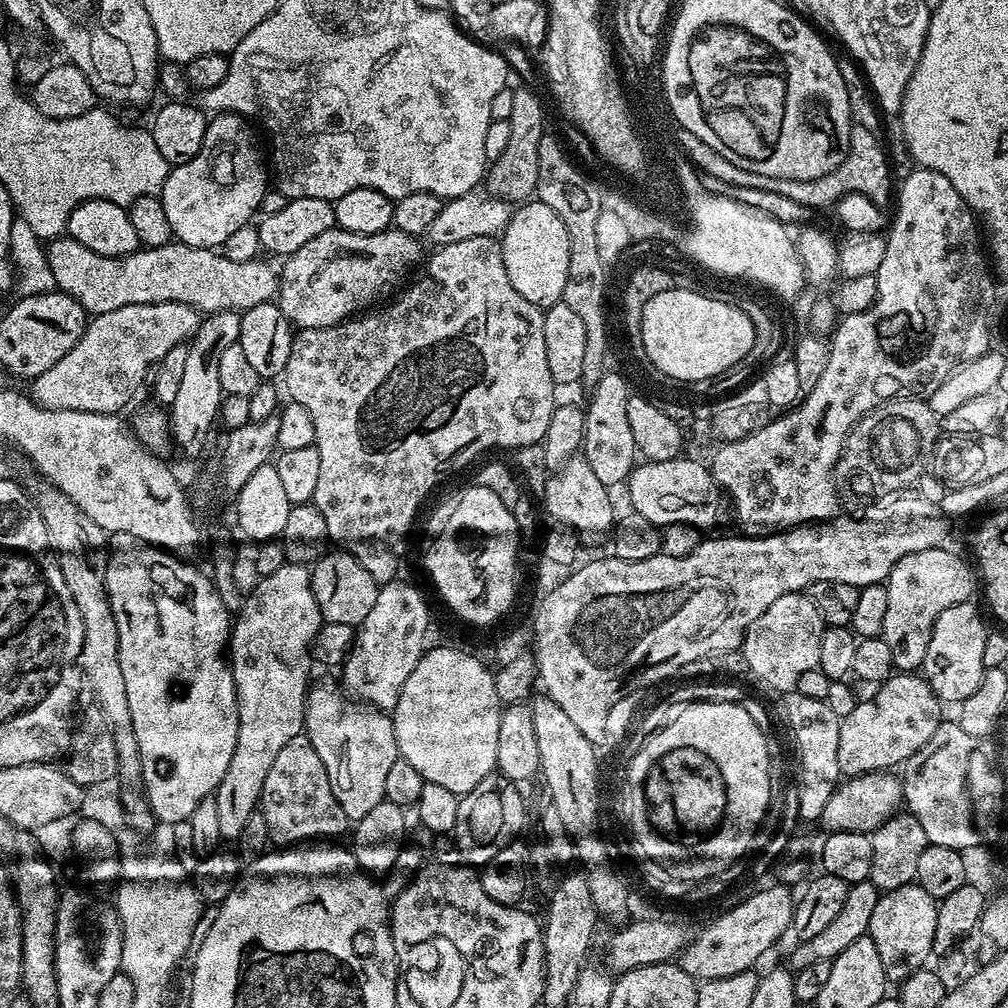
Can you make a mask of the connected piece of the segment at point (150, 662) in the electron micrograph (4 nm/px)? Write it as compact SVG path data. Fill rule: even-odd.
M113 532L110 536L108 565L106 566L106 590L108 601L114 614L114 622L118 626L118 650L122 678L126 678L126 698L130 702L130 718L134 722L134 738L138 738L138 754L142 758L142 774L139 779L144 783L143 795L148 797L148 805L160 824L177 824L188 820L194 814L198 802L202 798L213 795L217 786L226 778L226 769L230 766L230 757L234 755L234 746L238 742L238 702L236 701L236 683L232 677L232 669L226 659L226 645L230 640L230 613L222 602L211 575L199 572L187 559L181 558L162 548L154 548L144 544L130 534Z

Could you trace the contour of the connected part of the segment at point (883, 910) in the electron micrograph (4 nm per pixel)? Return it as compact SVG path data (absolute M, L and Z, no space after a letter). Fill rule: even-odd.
M915 882L881 895L870 920L869 936L881 955L883 969L891 983L899 984L929 961L933 953L937 903Z

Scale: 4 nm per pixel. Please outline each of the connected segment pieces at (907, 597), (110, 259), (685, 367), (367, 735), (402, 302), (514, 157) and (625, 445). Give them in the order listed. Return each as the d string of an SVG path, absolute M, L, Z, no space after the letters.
M947 547L927 548L914 554L906 554L890 570L886 590L886 622L882 622L882 639L894 654L894 669L912 674L923 669L926 646L930 646L930 634L934 622L942 610L971 601L972 572L968 564L956 552L947 552Z
M65 234L59 239L51 241L46 248L49 260L50 270L53 271L54 282L59 291L65 292L70 298L74 298L74 302L78 302L78 306L84 308L85 313L97 316L98 314L106 314L110 310L122 310L122 306L138 306L139 304L157 304L158 302L178 302L196 309L201 314L211 314L214 312L238 312L242 313L250 306L258 306L259 304L267 304L275 301L278 296L278 272L274 267L263 264L263 259L257 258L250 262L230 262L230 258L226 258L223 251L213 250L211 248L195 248L194 246L186 246L179 242L171 242L160 245L157 248L141 247L139 250L126 254L125 256L103 256L102 254L94 254L94 250L90 250L86 246L82 246L82 242L73 240L71 236Z
M677 286L654 294L642 310L642 346L654 368L687 382L710 379L740 362L754 346L754 326L743 307Z
M324 680L321 684L313 683L309 687L304 701L304 732L314 750L318 750L318 758L322 758L326 774L330 774L330 786L334 790L334 798L338 798L338 806L346 810L349 821L355 822L366 818L366 814L370 814L370 810L374 810L374 806L384 800L386 777L388 771L394 767L400 751L394 738L391 715L370 704L361 704L349 698L345 689L337 681L336 684L332 680Z
M479 236L478 238L466 238L463 242L450 242L450 246L439 246L435 249L436 252L423 265L424 277L421 280L416 280L400 297L397 298L393 304L385 306L381 312L377 310L369 311L367 314L357 315L355 318L343 320L340 324L334 326L326 326L325 328L302 328L293 335L292 345L290 346L290 358L284 367L284 375L282 383L284 383L283 391L288 391L287 399L293 404L302 406L310 414L310 418L314 422L314 434L316 435L315 446L319 455L319 473L318 483L314 494L311 498L311 504L318 506L318 511L321 512L322 518L326 518L326 530L328 531L329 541L333 545L339 546L343 551L349 552L355 560L362 562L362 566L366 566L366 570L370 570L370 574L376 580L377 585L383 586L392 583L397 579L400 568L400 559L404 556L404 547L408 544L408 531L412 528L412 519L416 516L416 511L420 508L420 503L428 496L428 491L439 482L440 476L444 476L447 472L452 472L455 468L460 468L463 464L468 464L475 458L479 452L484 452L487 448L509 448L515 450L518 448L525 448L531 444L539 445L543 441L546 434L546 426L550 426L550 418L554 414L558 403L558 386L554 382L554 378L550 378L550 365L546 362L546 330L542 326L544 321L544 309L534 306L534 302L526 302L526 298L522 298L522 294L518 294L518 290L514 290L514 286L510 286L510 278L506 275L506 262L502 262L502 250L500 249L500 240L494 236Z
M532 90L514 91L514 110L510 114L510 143L506 145L506 151L497 160L491 161L486 172L486 188L493 196L500 197L501 200L509 202L524 202L536 191L538 182L538 150L540 143L546 139L544 132L544 108L540 105L540 100Z
M605 371L604 377L591 385L592 401L584 408L586 430L582 455L586 462L590 462L595 476L609 490L615 489L615 484L623 485L638 463L638 453L626 411L626 402L630 395L628 386L630 387L629 381L619 371Z

